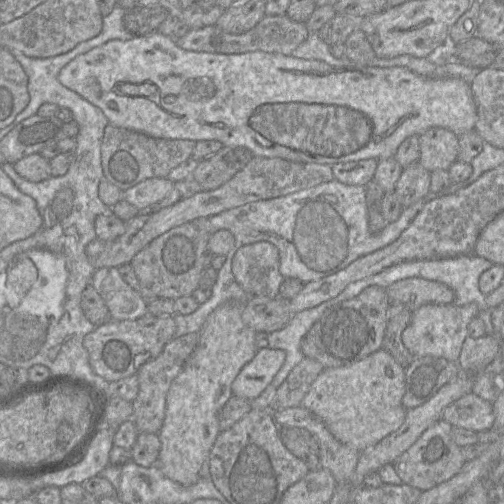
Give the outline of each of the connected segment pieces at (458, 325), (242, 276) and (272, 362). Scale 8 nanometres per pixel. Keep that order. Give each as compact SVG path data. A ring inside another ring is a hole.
M426 304L413 311L411 322L402 333L405 347L414 357L435 356L458 362L471 320L479 314L476 304Z
M258 241L237 250L232 272L240 287L250 296L277 298L284 279L279 266L278 248L269 241Z
M269 347L259 348L231 385L232 395L252 400L271 383L286 358L285 351Z

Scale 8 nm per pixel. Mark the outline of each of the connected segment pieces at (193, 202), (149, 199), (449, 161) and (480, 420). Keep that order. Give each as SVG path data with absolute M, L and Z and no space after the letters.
M254 156L242 170L219 188L199 191L189 198L156 212L140 211L136 217L125 222L126 229L121 236L111 241L95 238L86 245L85 253L95 270L105 267L118 268L123 264L130 263L132 258L150 242L174 227L200 217L210 217L250 202L284 196L333 179L332 167L328 164L301 163L278 157Z
M167 177L149 178L123 190L121 199L142 210L164 199L173 186L174 182Z
M433 127L420 135L420 164L430 173L449 170L458 160L459 136L449 129Z
M471 392L447 406L442 419L453 427L462 427L475 432L489 430L495 420L493 403Z

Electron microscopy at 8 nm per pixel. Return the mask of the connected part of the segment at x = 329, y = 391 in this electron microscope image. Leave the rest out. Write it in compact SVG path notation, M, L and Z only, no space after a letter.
M384 348L348 365L325 368L313 381L301 405L320 419L341 443L363 452L396 431L404 422L407 409L402 404L405 393L405 369Z

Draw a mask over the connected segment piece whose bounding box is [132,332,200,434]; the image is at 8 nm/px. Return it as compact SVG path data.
M199 332L171 339L156 358L143 364L137 371L139 390L132 403L133 420L139 433L159 433L165 418L166 397L170 385L198 345L199 339Z

